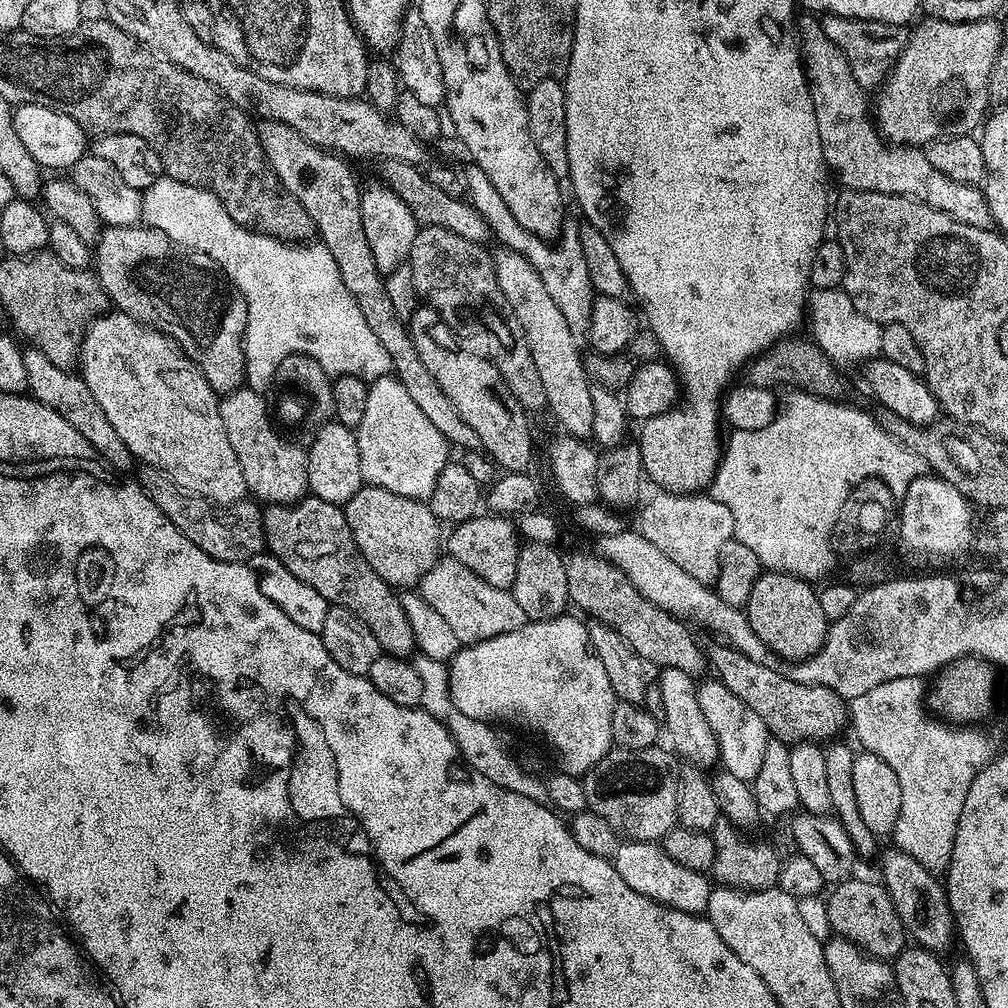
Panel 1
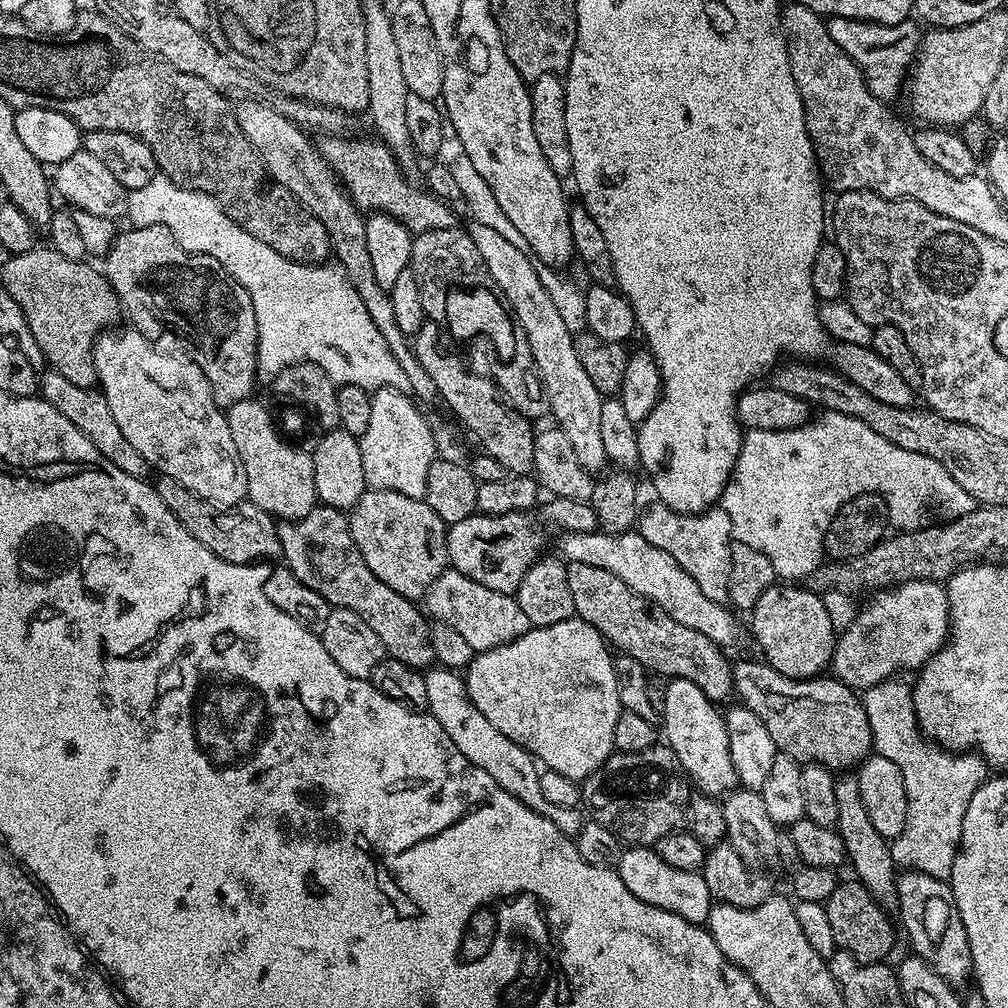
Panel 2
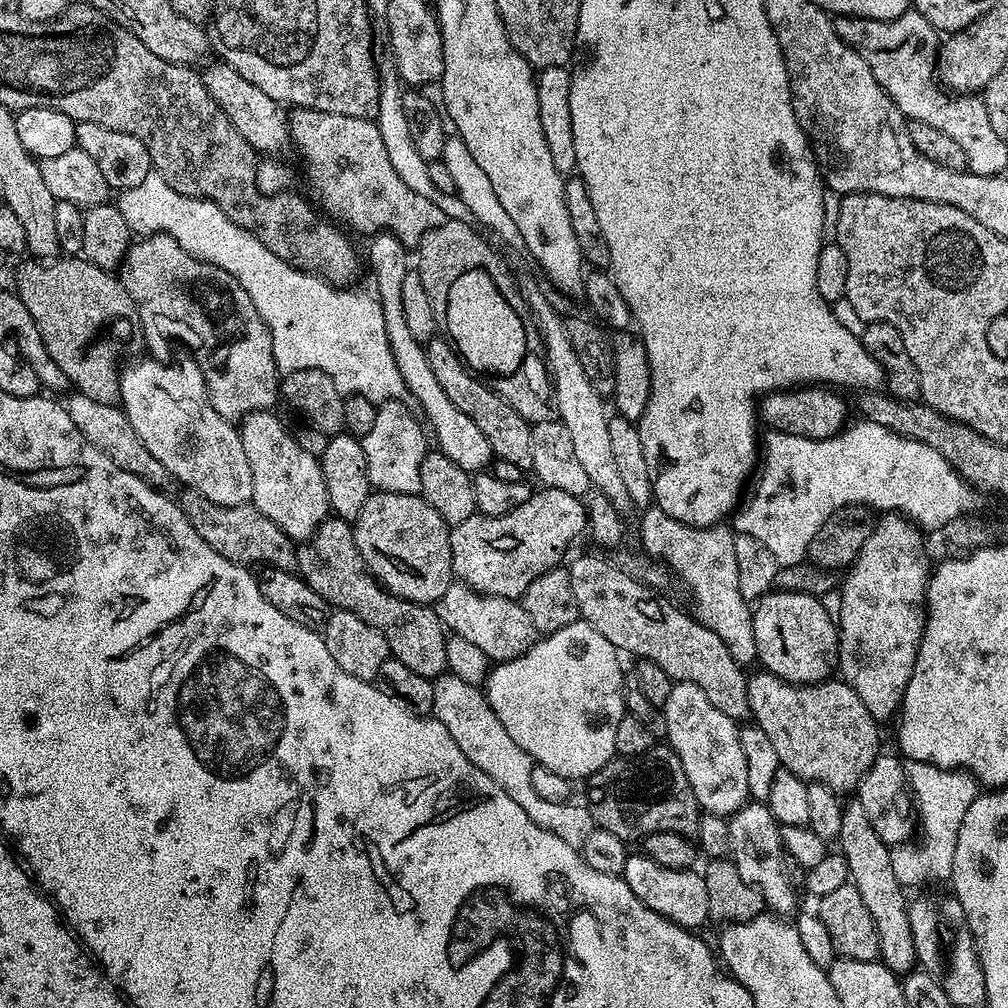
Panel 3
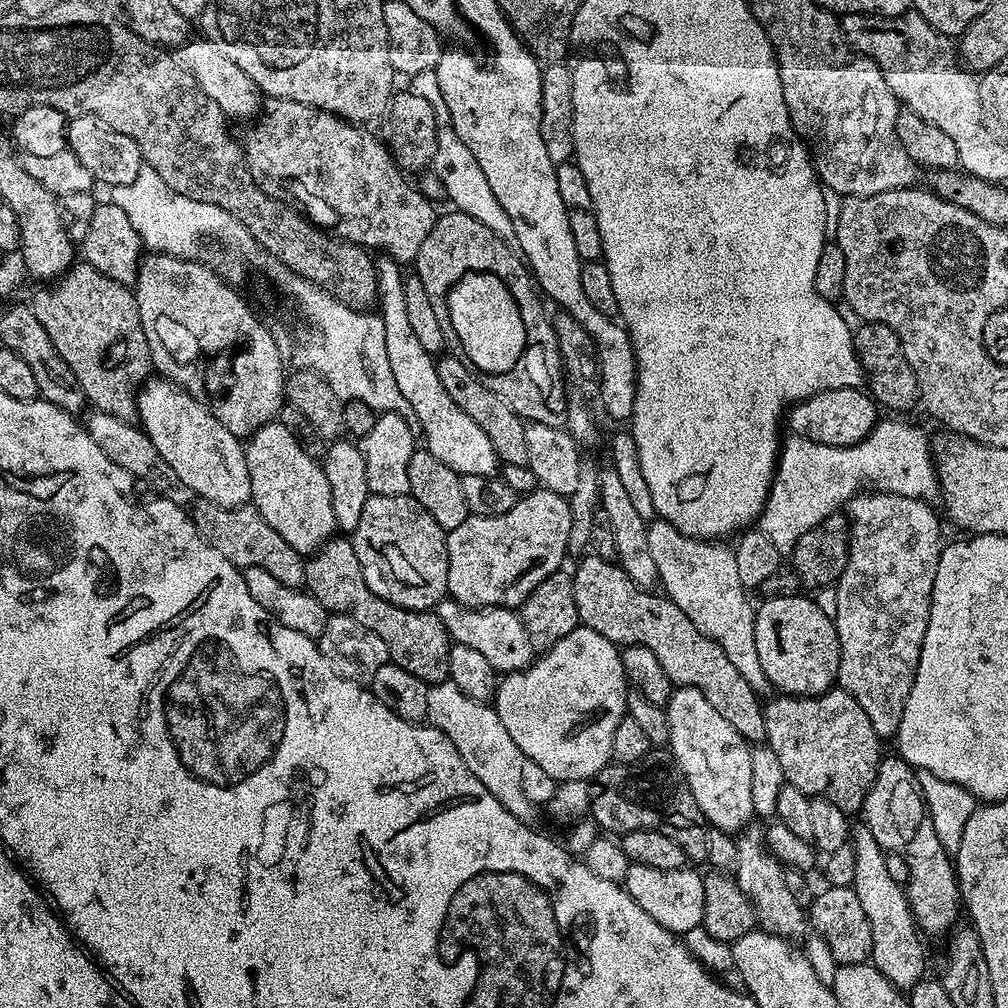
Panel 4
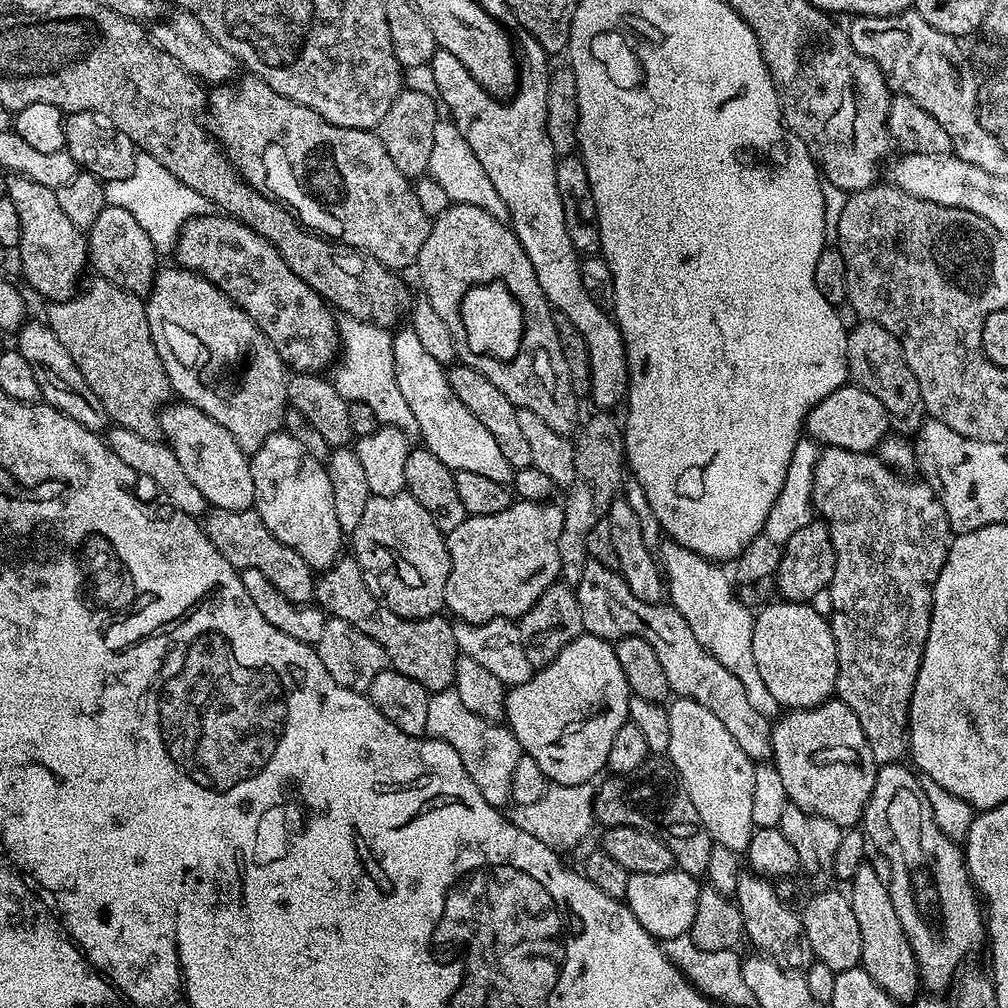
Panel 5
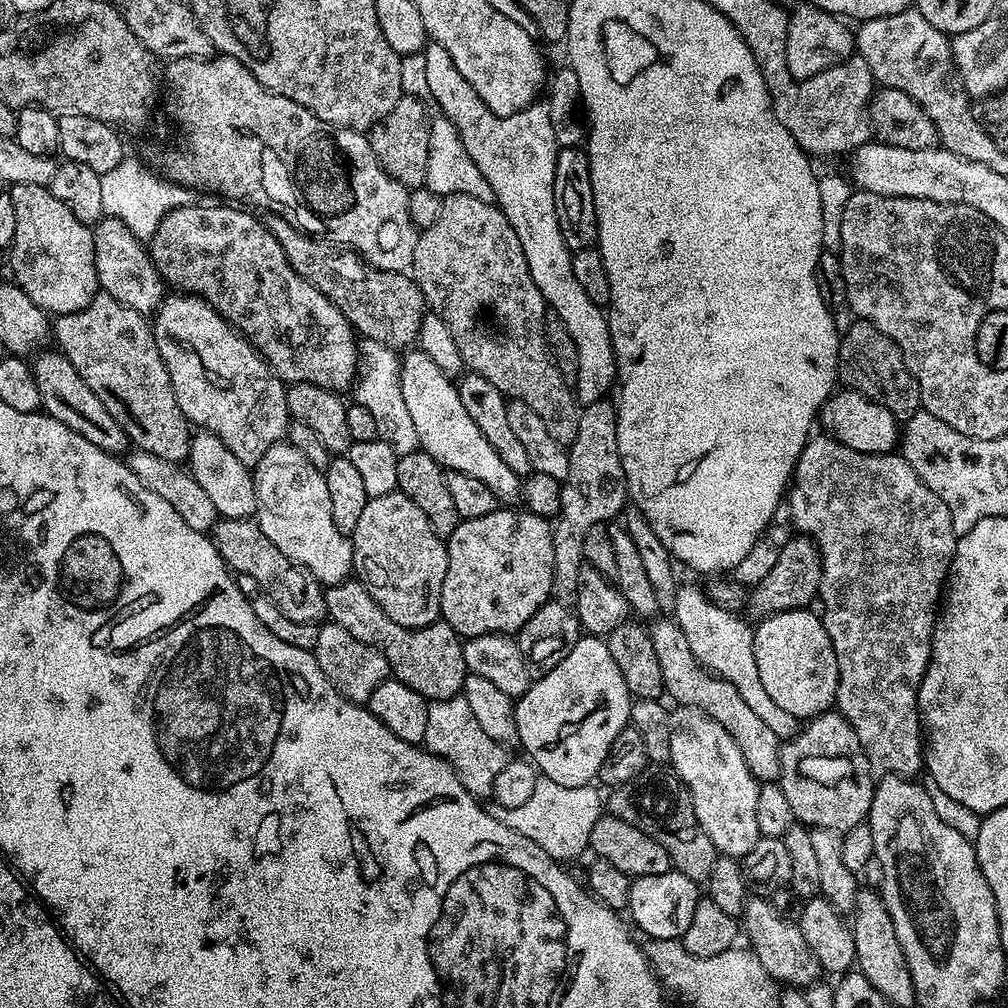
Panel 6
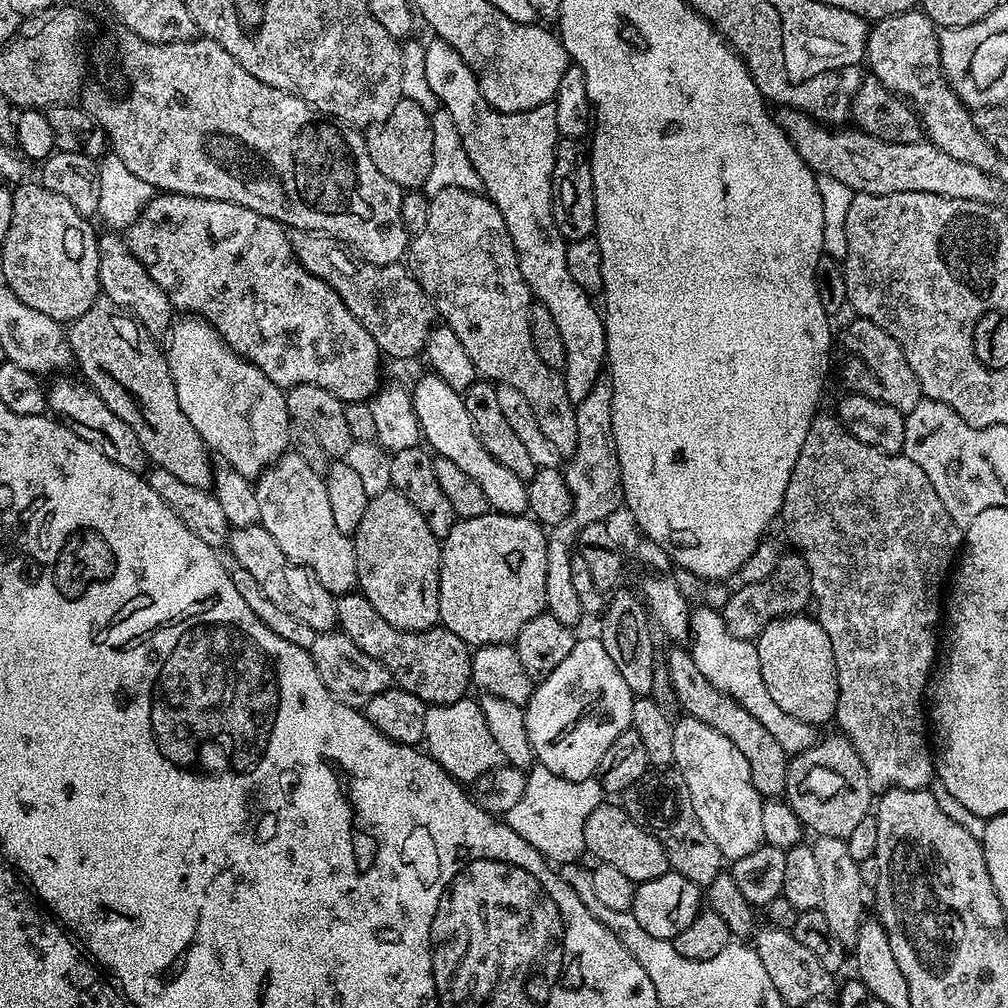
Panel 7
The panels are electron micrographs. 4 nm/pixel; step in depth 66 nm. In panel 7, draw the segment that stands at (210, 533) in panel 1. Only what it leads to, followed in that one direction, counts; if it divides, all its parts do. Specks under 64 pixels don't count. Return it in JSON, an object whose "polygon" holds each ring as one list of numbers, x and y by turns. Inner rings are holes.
{"polygon":[[259,523,241,528,232,528,228,533,227,551,232,551,235,567,246,570,262,586,262,594,270,598,270,602,282,605,298,622,306,622,310,630,316,633,330,632,337,627,336,618,336,597,313,572,303,568,300,564,294,564,286,554,282,554,282,546,270,538,270,534,265,528,261,528]]}

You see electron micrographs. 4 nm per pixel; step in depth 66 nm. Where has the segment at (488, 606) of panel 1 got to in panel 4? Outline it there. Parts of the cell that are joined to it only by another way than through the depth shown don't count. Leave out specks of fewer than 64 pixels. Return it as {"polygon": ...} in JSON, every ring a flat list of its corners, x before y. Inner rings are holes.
{"polygon":[[451,598,441,600,434,611,449,637,457,644,478,650,497,674,521,672,532,663,534,653,519,611,511,608,467,608]]}

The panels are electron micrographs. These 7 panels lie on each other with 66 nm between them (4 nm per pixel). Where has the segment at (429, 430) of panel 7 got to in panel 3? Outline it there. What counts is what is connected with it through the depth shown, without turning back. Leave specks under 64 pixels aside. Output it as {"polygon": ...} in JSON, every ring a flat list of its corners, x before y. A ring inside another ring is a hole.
{"polygon":[[390,232,373,235,369,240,372,241,368,244,368,264,372,267,373,278,376,279,374,292,380,301,380,309,386,322,386,338,398,374,408,387,408,392,416,396,418,408,424,411,423,419,426,424,428,419,427,427,430,432,432,427,432,432,436,435,435,447,438,451,446,454,450,462,462,466,462,470,470,474,479,473,493,463,490,442,486,442,486,434,482,434,482,430,478,430,478,426,474,426,474,422,470,422,470,418,466,418,466,414,462,414,462,410,458,410,458,406,454,406,454,402,446,398,446,390,438,386,438,378,434,378,434,370,430,370,425,345,416,340,414,334,410,334,406,323,406,312,402,310,402,282,410,271,408,256,404,253,407,252,406,246]]}

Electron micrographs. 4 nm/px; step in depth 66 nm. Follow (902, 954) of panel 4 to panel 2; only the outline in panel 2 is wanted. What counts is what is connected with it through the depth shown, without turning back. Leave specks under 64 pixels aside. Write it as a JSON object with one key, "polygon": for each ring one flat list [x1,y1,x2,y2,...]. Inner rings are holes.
{"polygon":[[840,774,836,776,834,795,838,801,838,818,834,825,841,838,844,839,844,855,847,863,852,863,855,879,864,884,866,890,873,895,877,903,892,906,896,901,896,880,898,865,892,860,892,849,889,841,870,822,870,814,866,814,866,806,862,802,860,778,856,774]]}

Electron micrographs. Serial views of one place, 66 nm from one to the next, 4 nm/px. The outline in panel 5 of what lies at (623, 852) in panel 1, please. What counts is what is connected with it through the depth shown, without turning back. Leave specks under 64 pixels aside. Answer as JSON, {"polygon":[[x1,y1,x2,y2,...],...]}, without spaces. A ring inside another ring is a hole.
{"polygon":[[673,870,666,874,633,872,626,882,626,894,623,901,634,914,634,918,638,918,638,922,642,922,645,930,663,942,691,933,694,910,698,910,700,889,701,885,698,883,697,877,679,870]]}

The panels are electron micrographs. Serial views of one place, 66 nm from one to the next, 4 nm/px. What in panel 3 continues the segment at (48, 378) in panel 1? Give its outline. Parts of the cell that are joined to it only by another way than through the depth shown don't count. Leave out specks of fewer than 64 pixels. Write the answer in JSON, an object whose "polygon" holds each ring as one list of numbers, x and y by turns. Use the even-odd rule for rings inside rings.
{"polygon":[[73,391,67,399,63,401,63,406,70,414,70,422,74,422,82,438,86,438,86,442,93,444,98,450,102,450,102,454,106,454,106,458,110,458,114,466,142,478,142,482,157,490,167,489,167,484,173,483,166,466,162,466,162,462,158,462,158,458,154,458,154,454,150,454,146,446,142,446,142,440,138,438,138,434,134,434,134,428,130,426,123,408,116,404,94,402,94,398,86,398,78,391]]}

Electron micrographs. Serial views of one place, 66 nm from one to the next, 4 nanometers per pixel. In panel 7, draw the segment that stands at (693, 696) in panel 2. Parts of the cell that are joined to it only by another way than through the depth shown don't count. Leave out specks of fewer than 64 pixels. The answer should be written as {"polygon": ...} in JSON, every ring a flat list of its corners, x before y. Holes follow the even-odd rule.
{"polygon":[[689,714,681,717,681,720,677,719,674,724,674,765,680,777,686,782,686,790,698,814,698,822,702,822,702,830,710,834,714,846,722,850,725,861,746,858,746,854,754,854,754,850,758,850,761,844,765,843,762,834,762,806,766,800,751,781,750,764,726,734,720,734,706,722,699,721]]}

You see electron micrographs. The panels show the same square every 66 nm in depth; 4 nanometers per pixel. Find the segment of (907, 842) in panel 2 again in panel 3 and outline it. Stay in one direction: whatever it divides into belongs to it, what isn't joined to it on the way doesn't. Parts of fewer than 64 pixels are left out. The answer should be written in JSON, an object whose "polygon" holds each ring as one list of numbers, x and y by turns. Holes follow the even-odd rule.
{"polygon":[[908,760,904,773,908,779,914,816,918,821,918,839,892,848,890,862,894,866,894,878,898,878,901,888,905,890,916,888,927,880,951,881,958,830,962,826,962,818,966,818,966,810,970,810,970,802,977,798,978,782,963,770,939,768,917,760]]}

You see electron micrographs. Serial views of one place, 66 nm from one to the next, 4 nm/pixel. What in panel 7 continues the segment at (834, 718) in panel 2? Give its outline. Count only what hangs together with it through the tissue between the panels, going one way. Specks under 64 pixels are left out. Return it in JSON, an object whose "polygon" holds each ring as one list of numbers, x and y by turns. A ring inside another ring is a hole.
{"polygon":[[835,735,817,739,807,750,789,759,783,795,809,833,847,840,858,822,873,811,874,789,858,750,854,750,847,736]]}

